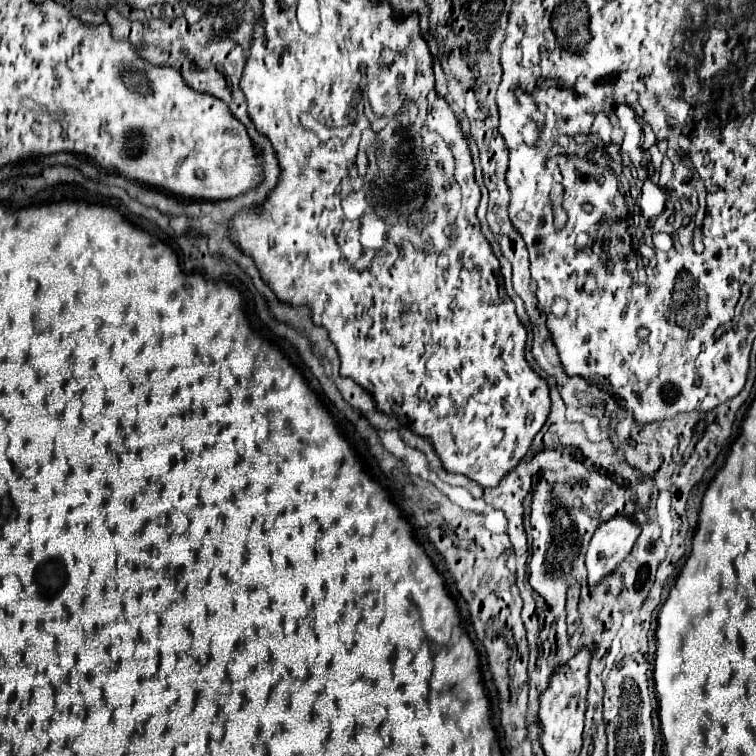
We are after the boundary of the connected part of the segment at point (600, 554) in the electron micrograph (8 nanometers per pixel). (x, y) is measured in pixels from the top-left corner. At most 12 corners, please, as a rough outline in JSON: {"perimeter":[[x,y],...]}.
{"perimeter":[[616,516],[598,526],[586,552],[588,588],[624,562],[640,534]]}

